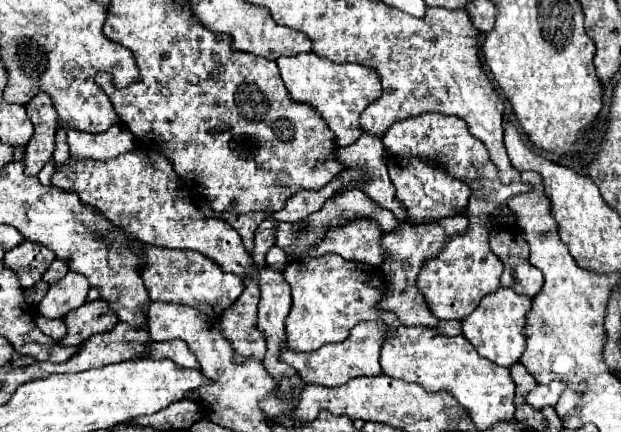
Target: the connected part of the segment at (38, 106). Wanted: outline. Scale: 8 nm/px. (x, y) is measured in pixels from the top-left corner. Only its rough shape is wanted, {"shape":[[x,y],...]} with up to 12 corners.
{"shape":[[46,93],[26,105],[34,135],[22,163],[26,175],[52,159],[58,113]]}

